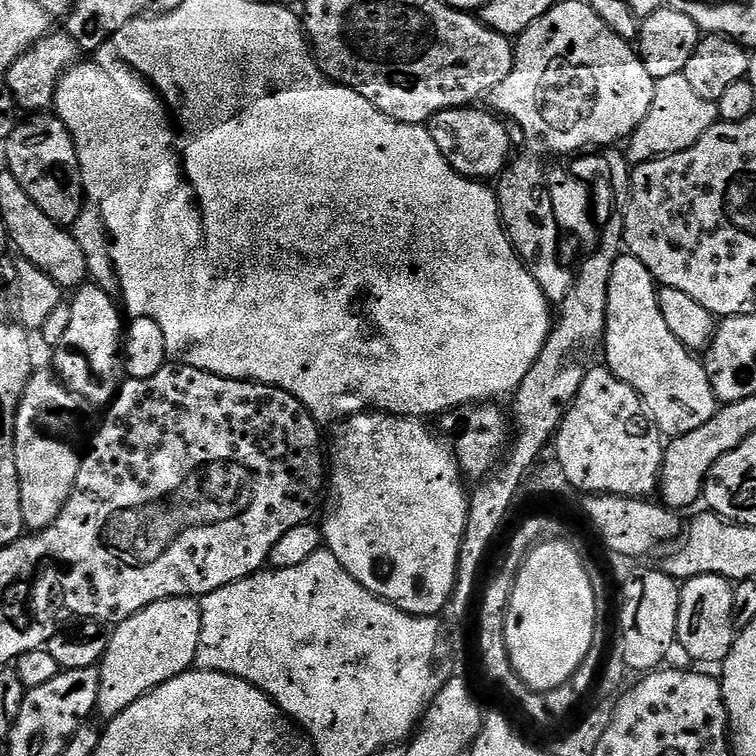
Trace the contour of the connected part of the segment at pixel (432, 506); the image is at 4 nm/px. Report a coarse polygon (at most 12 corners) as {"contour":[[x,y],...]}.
{"contour":[[423,419],[330,444],[327,551],[408,616],[456,588],[469,489]]}

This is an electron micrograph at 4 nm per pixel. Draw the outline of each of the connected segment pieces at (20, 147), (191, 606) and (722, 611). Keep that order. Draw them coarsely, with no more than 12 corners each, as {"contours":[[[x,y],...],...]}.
{"contours":[[[55,114],[17,123],[7,171],[50,222],[71,229],[84,183]],[[154,602],[115,625],[96,712],[113,720],[189,671],[200,605]],[[683,581],[676,644],[723,665],[736,640],[733,581]]]}

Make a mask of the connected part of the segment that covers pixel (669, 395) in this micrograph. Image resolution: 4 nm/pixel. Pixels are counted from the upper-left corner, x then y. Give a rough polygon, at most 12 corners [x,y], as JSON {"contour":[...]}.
{"contour":[[642,262],[608,274],[606,366],[665,437],[718,401]]}

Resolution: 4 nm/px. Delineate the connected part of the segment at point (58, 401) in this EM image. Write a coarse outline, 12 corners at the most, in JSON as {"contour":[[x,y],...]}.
{"contour":[[33,371],[14,426],[25,529],[62,514],[82,459],[81,401]]}

